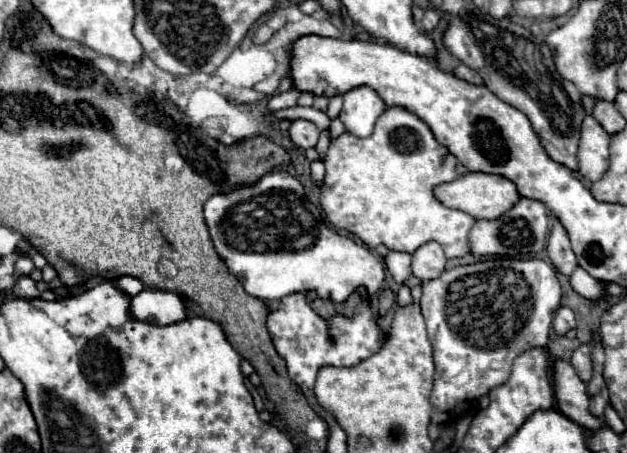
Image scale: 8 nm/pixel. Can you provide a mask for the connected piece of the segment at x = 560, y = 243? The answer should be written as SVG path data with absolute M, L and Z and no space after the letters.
M554 219L554 223L552 223L552 233L550 233L546 251L548 251L550 261L558 269L558 273L572 275L572 271L578 267L576 255L574 255L574 251L570 247L568 233L566 233L566 229L562 227L562 223L558 219Z

